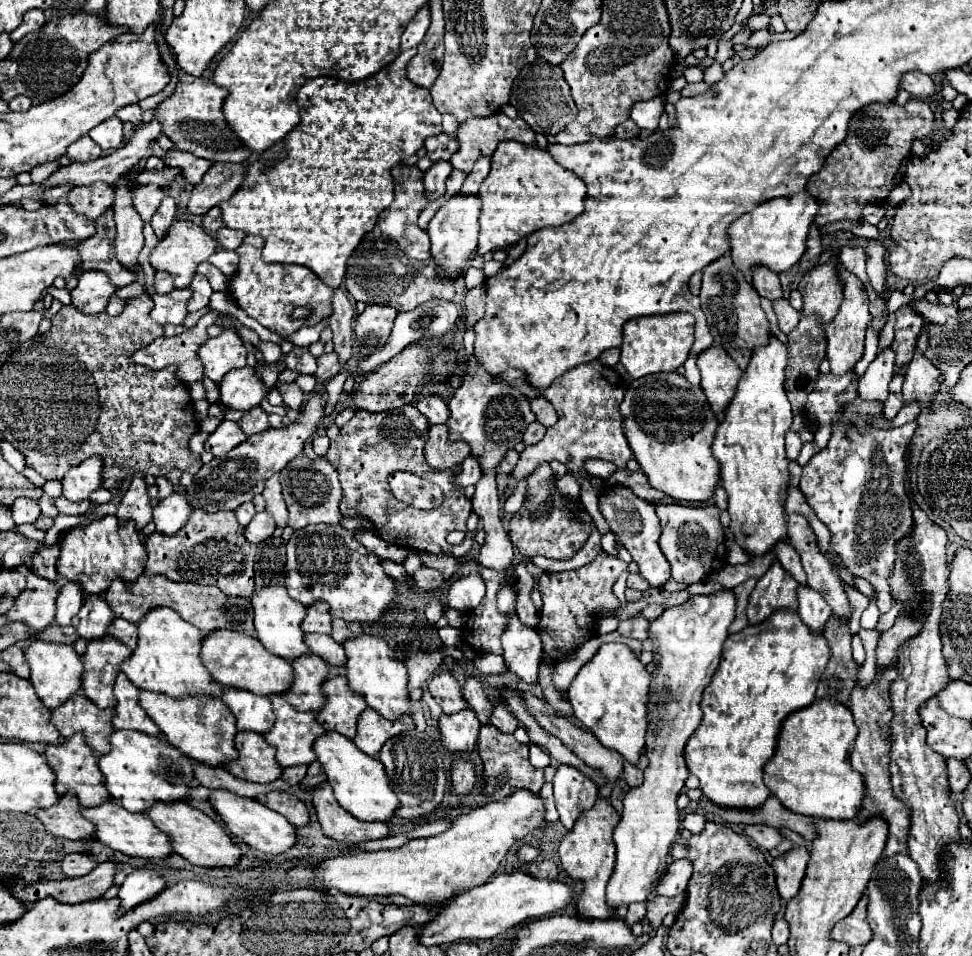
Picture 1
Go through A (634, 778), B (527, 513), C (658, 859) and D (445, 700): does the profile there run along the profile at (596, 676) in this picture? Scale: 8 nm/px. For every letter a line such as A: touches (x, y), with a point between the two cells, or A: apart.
A: touches (635, 764)
B: apart
C: touches (647, 713)
D: apart

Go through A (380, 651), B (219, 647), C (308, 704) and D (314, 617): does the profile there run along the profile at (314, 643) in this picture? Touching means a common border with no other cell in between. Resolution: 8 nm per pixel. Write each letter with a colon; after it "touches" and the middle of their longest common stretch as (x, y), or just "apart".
A: touches (346, 654)
B: apart
C: touches (321, 657)
D: touches (318, 633)

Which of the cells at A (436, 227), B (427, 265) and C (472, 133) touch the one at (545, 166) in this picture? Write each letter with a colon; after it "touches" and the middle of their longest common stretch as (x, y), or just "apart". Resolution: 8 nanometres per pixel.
A: touches (478, 221)
B: apart
C: touches (512, 140)

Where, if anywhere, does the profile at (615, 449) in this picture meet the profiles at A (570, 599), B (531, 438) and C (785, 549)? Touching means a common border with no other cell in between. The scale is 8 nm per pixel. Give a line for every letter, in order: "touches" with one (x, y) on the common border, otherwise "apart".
A: apart
B: touches (539, 440)
C: apart

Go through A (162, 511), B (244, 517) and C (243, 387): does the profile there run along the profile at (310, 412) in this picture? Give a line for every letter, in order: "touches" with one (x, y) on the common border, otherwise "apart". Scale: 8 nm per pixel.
A: touches (188, 501)
B: touches (242, 503)
C: apart

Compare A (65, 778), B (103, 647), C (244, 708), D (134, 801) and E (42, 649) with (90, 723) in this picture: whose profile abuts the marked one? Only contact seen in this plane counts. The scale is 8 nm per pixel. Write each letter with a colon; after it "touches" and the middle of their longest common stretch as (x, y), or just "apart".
A: touches (86, 742)
B: touches (95, 702)
C: apart
D: touches (109, 743)
E: touches (66, 701)

